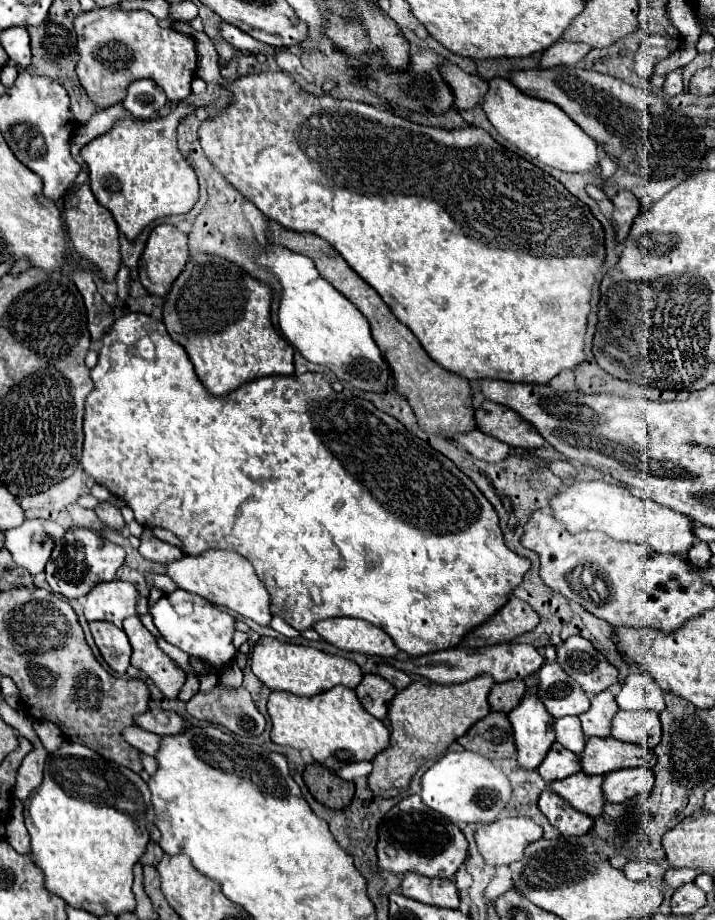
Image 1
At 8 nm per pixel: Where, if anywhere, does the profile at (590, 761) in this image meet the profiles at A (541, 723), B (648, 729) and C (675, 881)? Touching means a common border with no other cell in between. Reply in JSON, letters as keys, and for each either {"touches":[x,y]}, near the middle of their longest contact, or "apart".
{"A":"apart","B":{"touches":[630,742]},"C":"apart"}

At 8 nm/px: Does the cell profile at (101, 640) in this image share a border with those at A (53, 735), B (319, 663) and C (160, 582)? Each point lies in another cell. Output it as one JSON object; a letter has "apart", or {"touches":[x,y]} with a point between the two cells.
{"A":"apart","B":"apart","C":"apart"}

